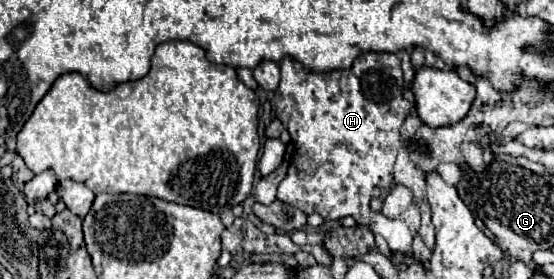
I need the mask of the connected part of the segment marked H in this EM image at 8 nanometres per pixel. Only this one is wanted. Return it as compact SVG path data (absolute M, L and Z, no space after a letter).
M365 52L349 70L333 70L323 74L305 72L299 62L285 58L281 62L281 84L275 91L272 104L276 117L289 130L295 144L293 162L277 188L277 200L291 204L305 214L317 212L323 220L353 216L357 224L369 226L373 234L381 234L391 252L413 256L413 234L409 226L385 226L385 218L369 208L369 200L377 198L377 188L385 194L391 192L393 162L403 146L399 130L411 112L411 102L403 98L403 72L399 58L387 52Z

